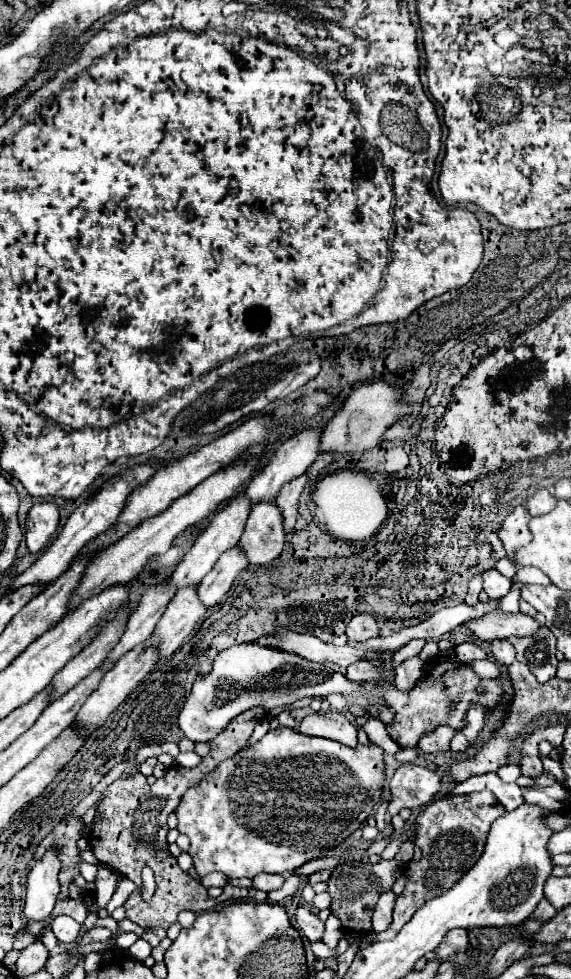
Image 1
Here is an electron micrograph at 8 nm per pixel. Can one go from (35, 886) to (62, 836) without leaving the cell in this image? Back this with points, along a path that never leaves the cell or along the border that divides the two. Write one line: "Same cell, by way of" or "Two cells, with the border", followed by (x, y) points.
Two cells, with the border (35, 860), (42, 860), (45, 852), (54, 849), (58, 853), (58, 858), (62, 864), (58, 875), (58, 881), (61, 886)

